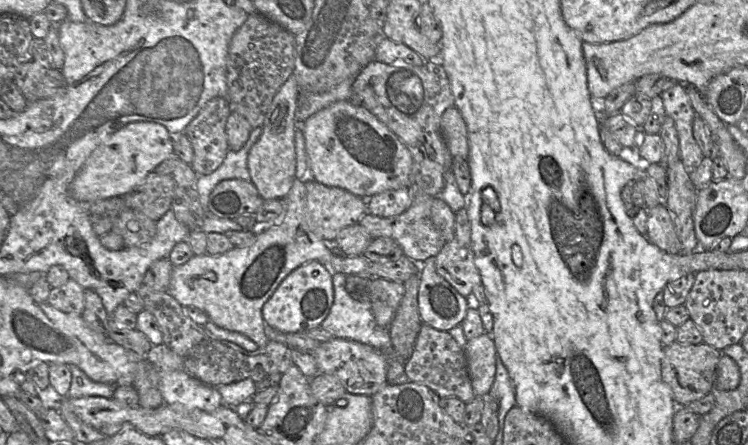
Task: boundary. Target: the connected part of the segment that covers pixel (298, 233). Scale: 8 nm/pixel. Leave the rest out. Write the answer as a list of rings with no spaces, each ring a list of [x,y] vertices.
[[[295,179],[289,193],[283,198],[283,214],[278,222],[256,234],[251,245],[234,246],[231,250],[220,254],[208,253],[193,255],[186,263],[173,267],[168,293],[183,307],[193,306],[204,311],[209,320],[217,326],[246,335],[259,347],[264,347],[269,339],[265,334],[266,323],[262,316],[264,303],[272,296],[284,278],[297,267],[310,261],[319,261],[331,272],[345,275],[370,273],[372,261],[363,255],[345,257],[332,251],[331,244],[324,241],[308,221],[305,183]]]

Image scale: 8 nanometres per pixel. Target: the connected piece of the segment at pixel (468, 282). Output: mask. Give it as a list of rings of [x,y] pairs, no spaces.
[[[456,238],[448,241],[436,255],[435,265],[437,273],[464,297],[472,294],[474,287],[481,283],[474,252],[470,246],[462,246]]]

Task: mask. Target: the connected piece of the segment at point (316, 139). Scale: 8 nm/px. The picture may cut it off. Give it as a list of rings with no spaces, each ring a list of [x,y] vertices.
[[[349,100],[334,102],[307,118],[302,132],[314,181],[347,190],[364,200],[386,190],[413,188],[409,149],[364,107]]]

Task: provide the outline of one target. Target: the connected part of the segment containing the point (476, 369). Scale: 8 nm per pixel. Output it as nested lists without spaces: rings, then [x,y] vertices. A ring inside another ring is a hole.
[[[484,334],[468,341],[466,354],[475,394],[478,398],[484,399],[496,380],[499,353],[494,337]]]

